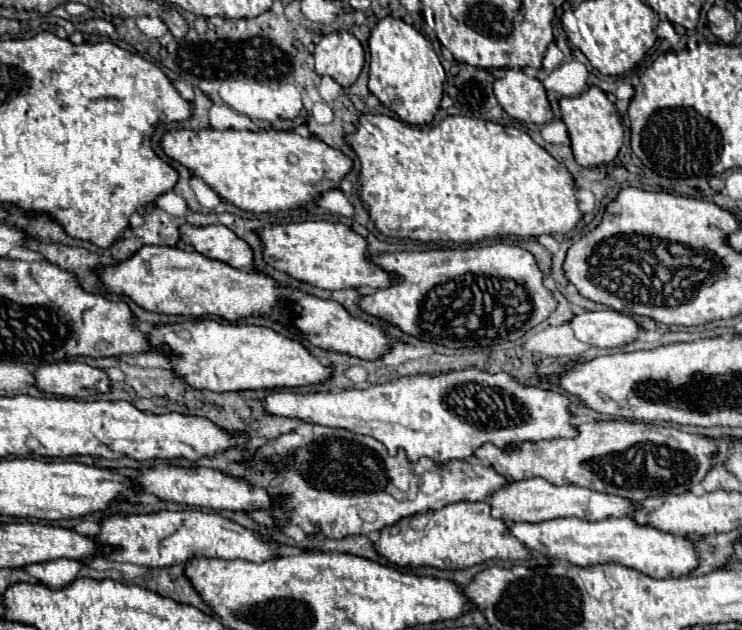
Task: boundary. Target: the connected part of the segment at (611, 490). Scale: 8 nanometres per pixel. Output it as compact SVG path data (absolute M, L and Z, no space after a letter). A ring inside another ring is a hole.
M609 420L577 426L575 438L513 442L505 448L487 442L475 448L473 456L513 480L541 476L555 486L569 482L637 502L645 496L689 492L689 488L699 484L709 472L713 452L717 452L717 444L705 436L687 434L671 426Z

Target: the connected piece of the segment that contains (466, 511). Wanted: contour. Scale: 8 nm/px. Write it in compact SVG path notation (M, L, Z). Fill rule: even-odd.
M457 502L447 504L441 510L429 512L425 528L413 528L413 518L403 518L397 524L385 526L373 548L379 556L387 558L391 564L401 568L433 566L441 570L457 570L485 560L523 560L529 558L529 550L513 536L509 536L507 524L503 520L489 516L487 502Z

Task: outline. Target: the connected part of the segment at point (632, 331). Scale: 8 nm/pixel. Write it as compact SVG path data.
M583 310L575 314L567 324L573 328L577 340L599 348L617 348L629 344L641 332L641 328L629 316L615 310Z

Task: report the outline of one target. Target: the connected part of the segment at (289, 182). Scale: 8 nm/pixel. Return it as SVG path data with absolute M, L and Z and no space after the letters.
M173 128L163 134L161 138L163 152L183 164L191 174L199 176L211 190L215 190L221 198L233 202L237 208L247 212L275 212L275 210L289 210L299 208L305 202L313 202L323 190L337 188L341 178L351 168L351 158L343 152L327 146L317 138L303 138L295 132L283 130L215 130L215 128L199 128L199 130L185 130Z

